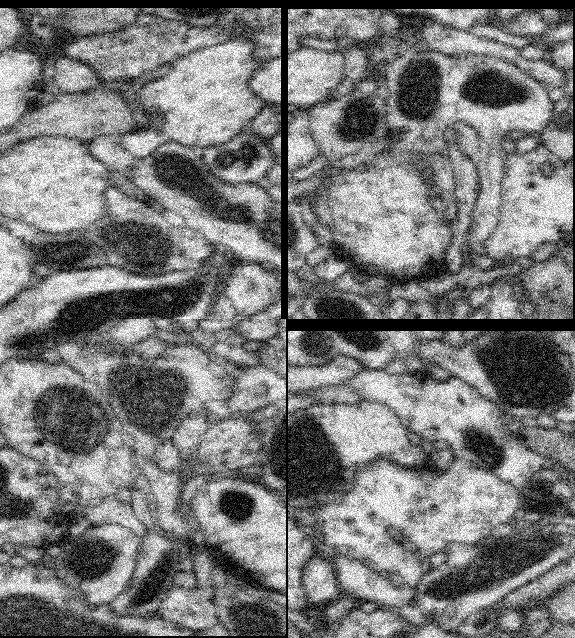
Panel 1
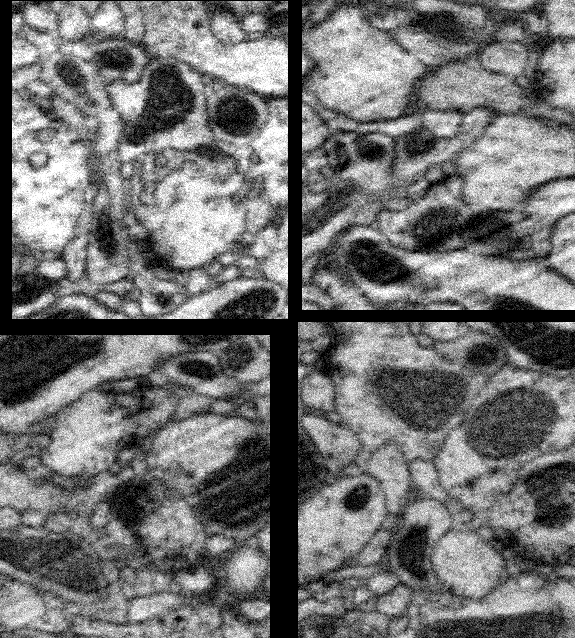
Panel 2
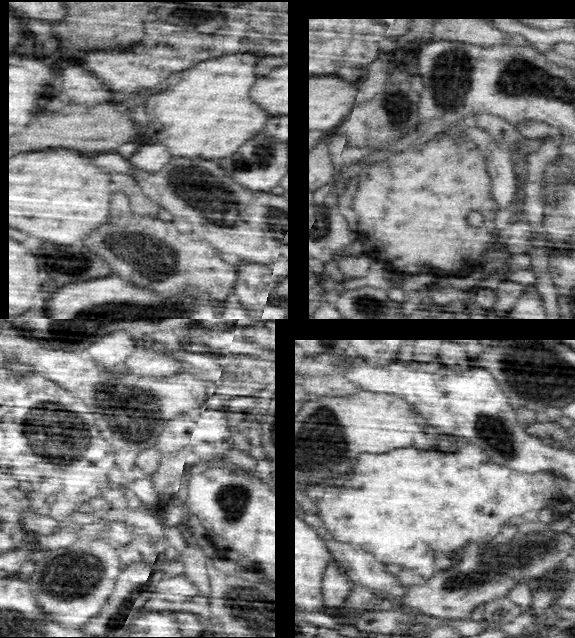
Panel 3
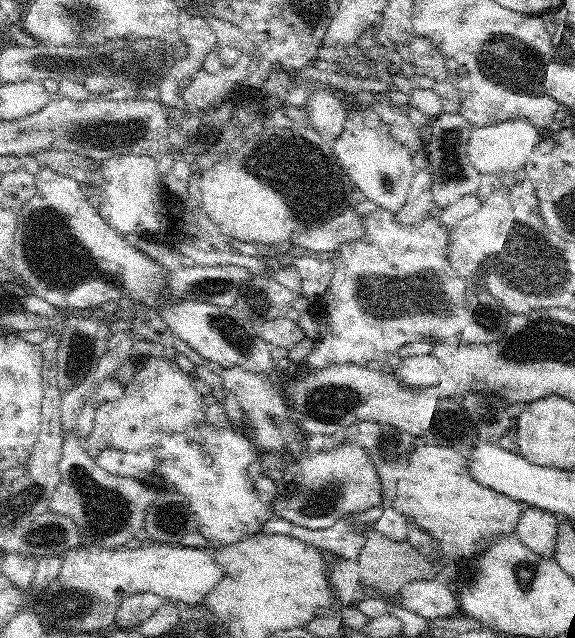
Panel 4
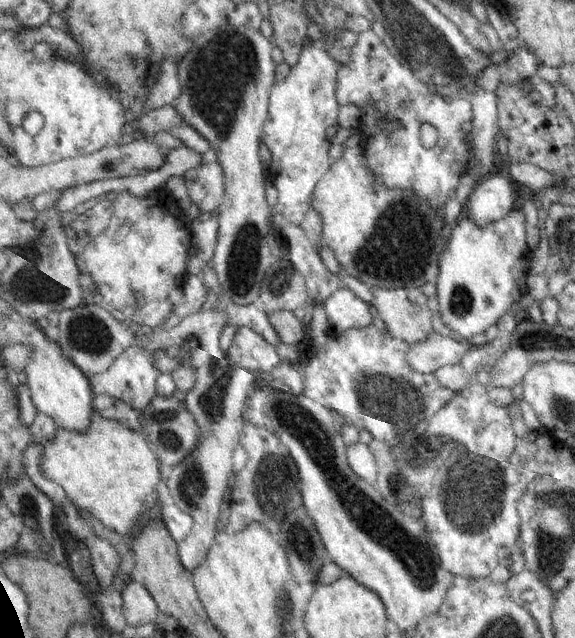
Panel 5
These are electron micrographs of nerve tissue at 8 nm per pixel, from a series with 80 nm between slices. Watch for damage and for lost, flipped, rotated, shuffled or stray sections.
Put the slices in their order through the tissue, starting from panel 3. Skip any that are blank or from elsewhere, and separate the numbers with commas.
3, 1, 5, 2, 4

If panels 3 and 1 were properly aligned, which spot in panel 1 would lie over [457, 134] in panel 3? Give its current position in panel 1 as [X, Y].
[427, 138]

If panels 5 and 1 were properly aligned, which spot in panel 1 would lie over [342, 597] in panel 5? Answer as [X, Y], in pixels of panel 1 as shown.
[13, 269]

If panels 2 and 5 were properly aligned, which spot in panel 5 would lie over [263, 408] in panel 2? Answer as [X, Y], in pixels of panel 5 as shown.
[338, 282]

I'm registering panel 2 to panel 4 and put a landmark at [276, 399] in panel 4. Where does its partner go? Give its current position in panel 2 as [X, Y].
[311, 248]

